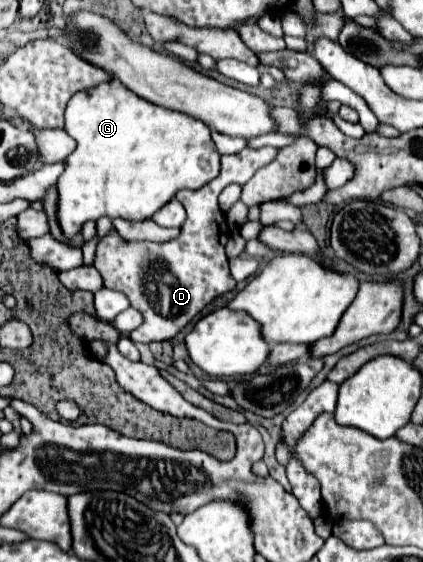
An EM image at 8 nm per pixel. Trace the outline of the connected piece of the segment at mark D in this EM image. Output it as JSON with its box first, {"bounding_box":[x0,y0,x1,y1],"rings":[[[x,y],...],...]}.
{"bounding_box":[94,147,276,345],"rings":[[[262,147],[242,149],[234,155],[222,155],[222,171],[214,181],[196,191],[178,191],[176,199],[184,205],[188,217],[182,225],[182,233],[176,239],[166,243],[126,243],[116,235],[116,231],[112,231],[98,243],[94,267],[100,271],[104,287],[122,291],[130,299],[132,307],[144,315],[144,323],[130,333],[134,343],[148,345],[176,337],[212,299],[236,287],[224,253],[228,227],[218,207],[218,195],[230,183],[248,183],[248,179],[252,179],[260,167],[266,167],[272,159],[276,159],[276,151],[276,147]]]}

